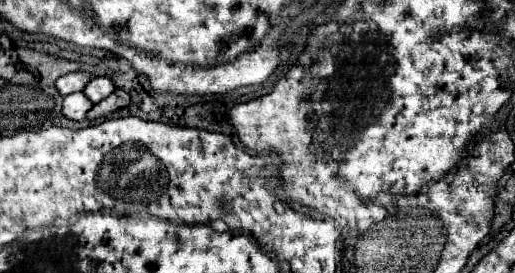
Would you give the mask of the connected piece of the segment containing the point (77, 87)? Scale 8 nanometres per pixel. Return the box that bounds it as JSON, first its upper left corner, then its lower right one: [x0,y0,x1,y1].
[57,71,91,95]

